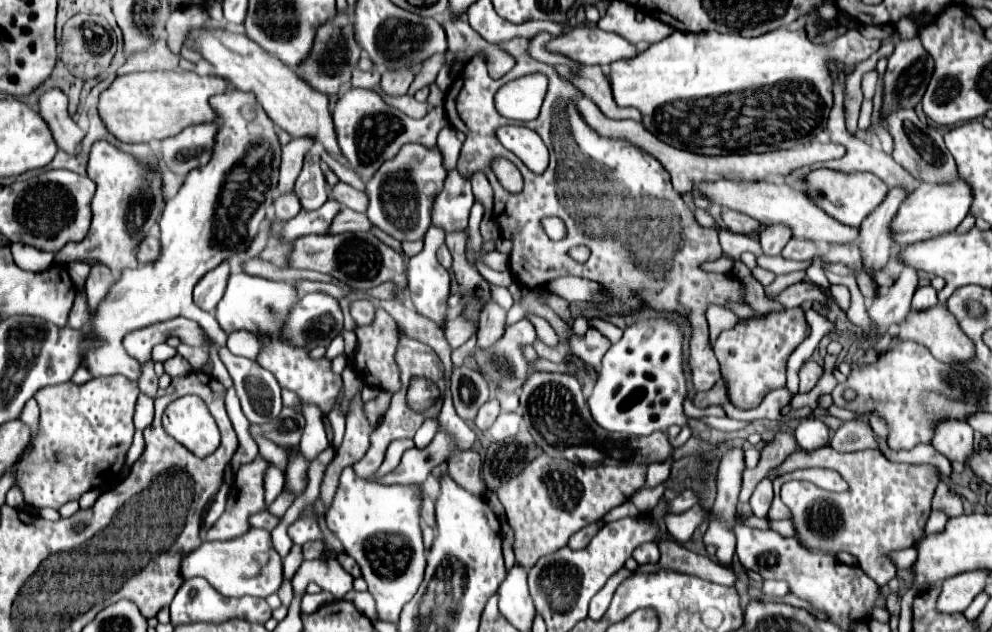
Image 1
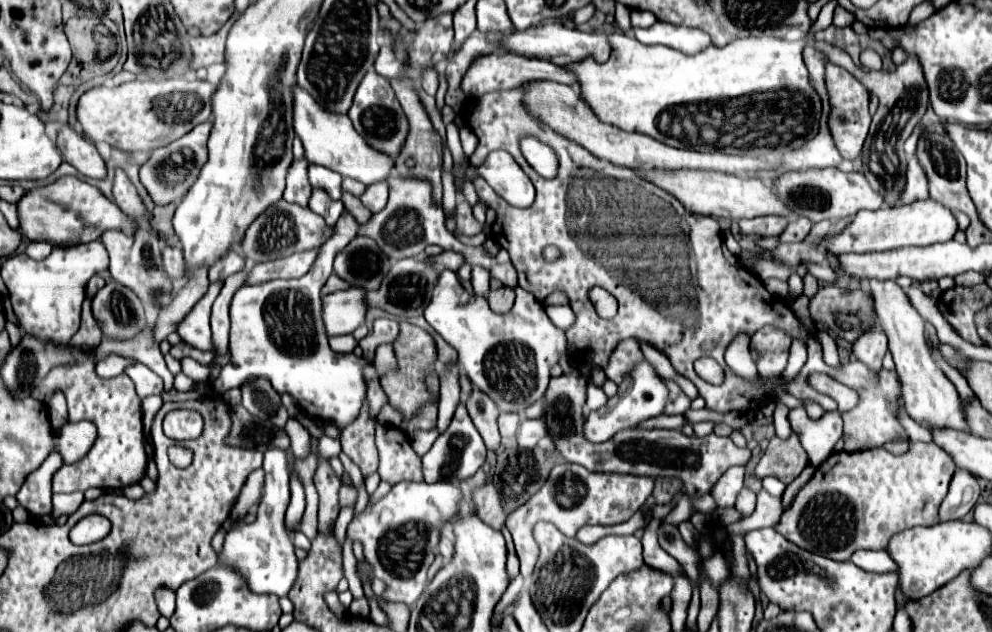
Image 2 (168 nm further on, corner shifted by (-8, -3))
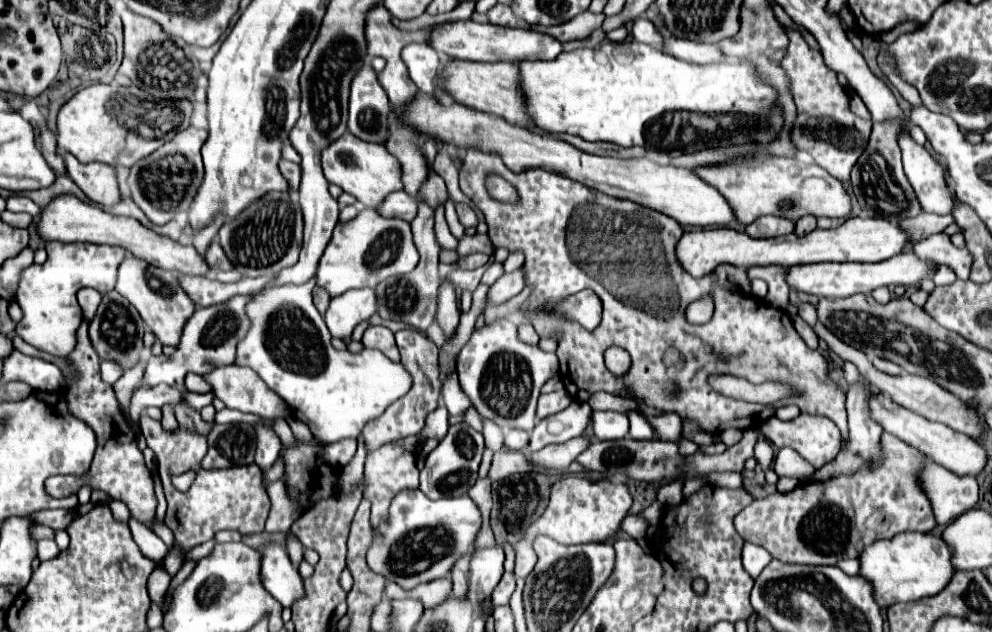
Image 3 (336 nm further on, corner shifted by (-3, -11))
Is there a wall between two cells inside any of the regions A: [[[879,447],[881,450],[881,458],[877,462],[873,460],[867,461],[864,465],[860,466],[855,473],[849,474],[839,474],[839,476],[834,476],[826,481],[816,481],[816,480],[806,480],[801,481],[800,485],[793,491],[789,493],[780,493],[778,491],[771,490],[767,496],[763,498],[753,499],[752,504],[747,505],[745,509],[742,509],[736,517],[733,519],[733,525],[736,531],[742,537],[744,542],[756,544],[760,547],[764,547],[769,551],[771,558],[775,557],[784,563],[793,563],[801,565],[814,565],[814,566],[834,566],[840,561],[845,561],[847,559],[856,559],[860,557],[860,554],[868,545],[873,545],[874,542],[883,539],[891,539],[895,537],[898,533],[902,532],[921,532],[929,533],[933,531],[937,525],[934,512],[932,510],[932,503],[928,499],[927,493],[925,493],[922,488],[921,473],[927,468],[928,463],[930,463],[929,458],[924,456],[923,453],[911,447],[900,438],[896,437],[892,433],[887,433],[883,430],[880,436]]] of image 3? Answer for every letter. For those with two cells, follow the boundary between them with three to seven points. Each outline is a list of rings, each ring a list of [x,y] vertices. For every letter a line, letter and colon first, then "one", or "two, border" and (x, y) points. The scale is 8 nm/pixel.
A: one

